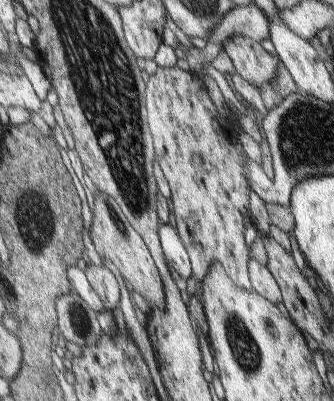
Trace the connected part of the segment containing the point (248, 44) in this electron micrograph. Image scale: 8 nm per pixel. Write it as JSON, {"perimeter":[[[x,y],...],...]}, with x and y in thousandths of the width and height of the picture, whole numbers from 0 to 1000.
{"perimeter":[[[692,90],[665,115],[707,182],[766,222],[805,209],[823,195],[835,155],[826,140],[799,132],[772,105],[728,90]]]}

